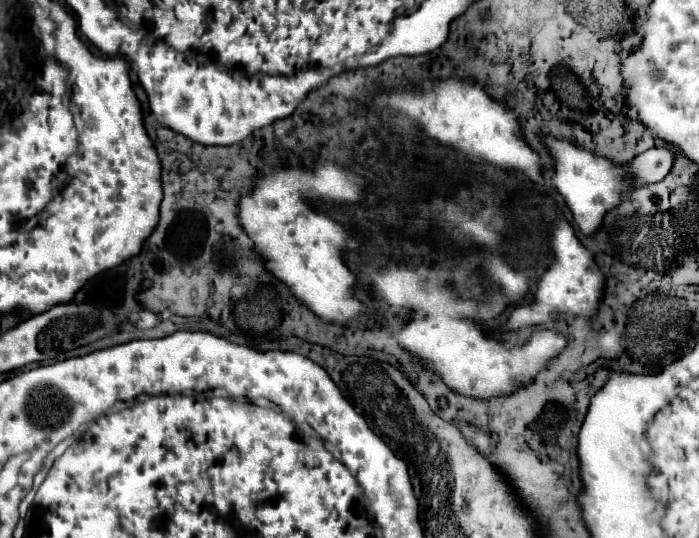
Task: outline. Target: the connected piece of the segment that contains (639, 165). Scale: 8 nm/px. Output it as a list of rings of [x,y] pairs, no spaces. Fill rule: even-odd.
[[[650,148],[644,154],[636,156],[628,164],[628,174],[634,178],[634,188],[648,184],[648,182],[660,182],[674,166],[674,154],[670,148]]]

